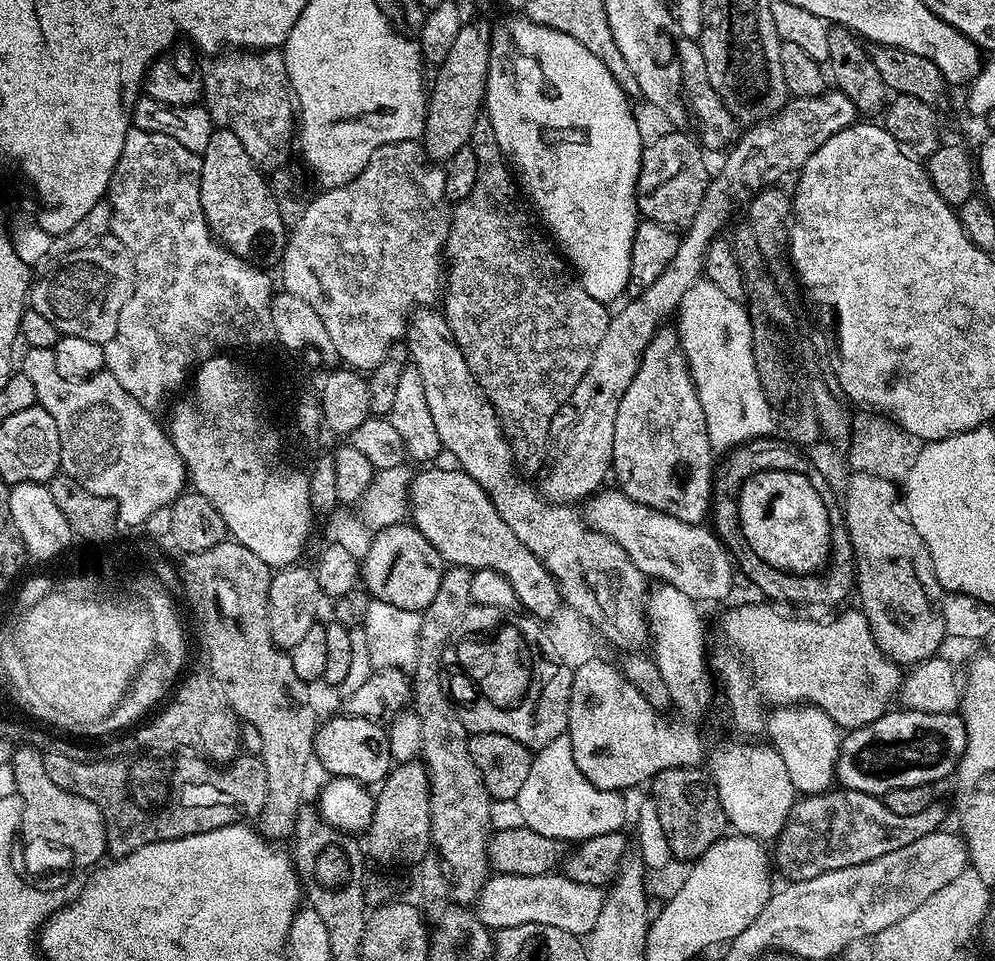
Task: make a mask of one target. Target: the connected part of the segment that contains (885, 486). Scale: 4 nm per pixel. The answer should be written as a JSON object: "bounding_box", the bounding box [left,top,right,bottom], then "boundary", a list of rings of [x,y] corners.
{"bounding_box":[842,471,946,666],"boundary":[[[857,471],[857,475],[848,484],[844,496],[842,492],[842,507],[844,521],[848,527],[848,537],[852,543],[852,555],[856,561],[855,591],[860,592],[859,611],[870,622],[870,630],[874,634],[874,642],[882,650],[882,654],[895,664],[911,666],[929,660],[931,656],[941,651],[946,633],[943,616],[936,616],[932,608],[928,608],[928,600],[924,600],[924,592],[920,592],[920,584],[916,584],[916,572],[912,568],[929,568],[932,565],[930,550],[926,542],[914,530],[907,516],[898,507],[898,488],[891,479],[866,471]]]}

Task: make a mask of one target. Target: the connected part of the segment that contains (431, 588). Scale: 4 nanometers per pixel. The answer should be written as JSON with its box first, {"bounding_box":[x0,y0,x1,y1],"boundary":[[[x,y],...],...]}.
{"bounding_box":[362,522,446,613],"boundary":[[[401,522],[379,529],[376,537],[362,552],[362,584],[372,600],[390,602],[402,610],[423,613],[434,602],[438,586],[446,571],[446,561],[426,542],[426,538],[411,523]]]}

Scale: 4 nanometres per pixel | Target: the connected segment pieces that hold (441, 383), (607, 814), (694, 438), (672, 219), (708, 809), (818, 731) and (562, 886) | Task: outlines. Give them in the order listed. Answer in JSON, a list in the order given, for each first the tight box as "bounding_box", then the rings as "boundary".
[{"bounding_box":[406,306,650,650],"boundary":[[[420,306],[411,313],[410,327],[406,333],[406,343],[411,367],[422,374],[422,386],[426,390],[426,402],[430,406],[430,414],[434,417],[434,430],[438,430],[440,447],[445,453],[453,456],[460,471],[470,474],[489,490],[494,506],[498,514],[502,514],[502,522],[518,534],[518,542],[546,566],[546,570],[556,579],[562,593],[562,600],[565,605],[573,608],[585,620],[594,625],[599,633],[601,632],[616,644],[628,644],[629,649],[636,650],[640,644],[649,639],[650,620],[646,615],[646,597],[650,592],[649,577],[644,575],[634,562],[606,534],[595,532],[589,528],[583,515],[575,507],[568,504],[551,503],[541,495],[535,487],[524,484],[521,488],[516,488],[516,476],[512,473],[512,460],[514,453],[512,445],[509,444],[507,436],[504,434],[504,425],[500,422],[500,416],[496,413],[496,408],[484,396],[484,389],[478,386],[478,381],[468,365],[468,360],[464,352],[456,345],[456,340],[452,337],[452,331],[448,328],[448,323],[443,313],[435,312],[435,307]]]},{"bounding_box":[515,733,626,842],"boundary":[[[564,733],[537,749],[530,773],[526,774],[525,785],[515,800],[525,827],[561,842],[579,842],[597,837],[598,834],[621,831],[626,820],[624,798],[621,793],[602,790],[585,778],[574,762],[570,738]]]},{"bounding_box":[612,326,716,524],"boundary":[[[672,326],[660,328],[643,352],[638,372],[631,379],[618,407],[612,454],[614,478],[616,474],[619,489],[631,500],[668,513],[687,524],[699,524],[705,521],[704,516],[707,510],[709,513],[712,504],[716,474],[714,455],[716,452],[712,446],[710,421],[705,417],[693,384],[679,331]]]},{"bounding_box":[637,130,712,226],"boundary":[[[682,130],[670,131],[674,132],[664,134],[653,143],[651,141],[645,145],[637,184],[637,209],[647,220],[682,226],[691,223],[694,214],[700,209],[712,174],[708,172],[703,156],[696,150],[697,141],[678,132]]]},{"bounding_box":[650,767,730,861],"boundary":[[[703,767],[662,770],[650,781],[651,788],[650,798],[654,806],[658,806],[658,822],[662,822],[662,834],[666,834],[666,842],[677,861],[696,861],[712,843],[729,831],[730,825],[722,810],[718,790],[711,775]]]},{"bounding_box":[766,702,841,796],"boundary":[[[800,702],[795,706],[777,707],[774,712],[776,713],[766,720],[767,739],[778,750],[778,754],[782,754],[782,762],[786,762],[790,782],[797,793],[810,796],[829,791],[836,780],[841,729],[815,704]]]},{"bounding_box":[474,872,605,938],"boundary":[[[502,872],[489,875],[488,881],[476,895],[474,911],[477,918],[490,930],[546,924],[558,926],[560,930],[584,938],[594,930],[594,922],[598,922],[598,914],[602,914],[605,895],[604,888],[579,884],[563,874],[523,876]]]}]

